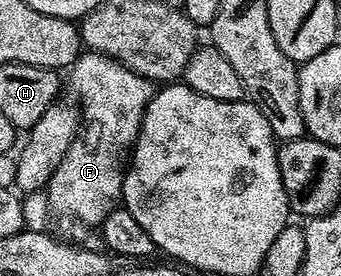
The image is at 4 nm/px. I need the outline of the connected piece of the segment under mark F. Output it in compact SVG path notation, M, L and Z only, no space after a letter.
M92 51L82 52L68 70L67 85L77 96L75 101L80 106L81 127L63 163L59 163L49 181L49 207L54 214L70 213L75 220L97 227L121 201L127 154L137 143L145 108L154 95L155 85L149 78L128 69L123 62Z

